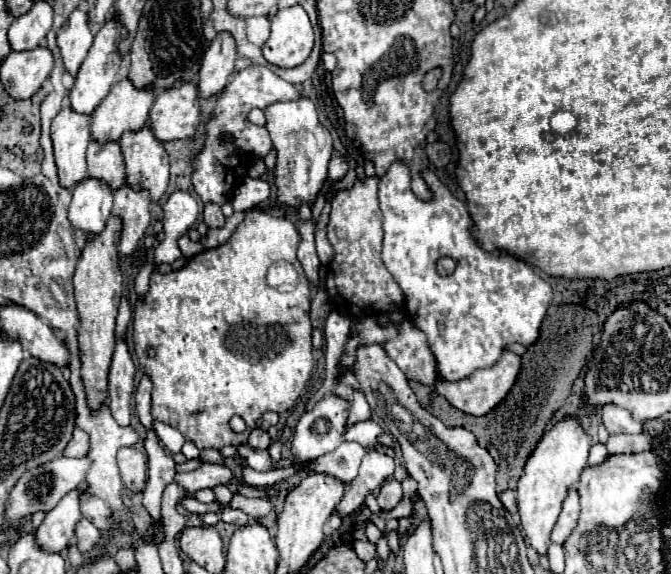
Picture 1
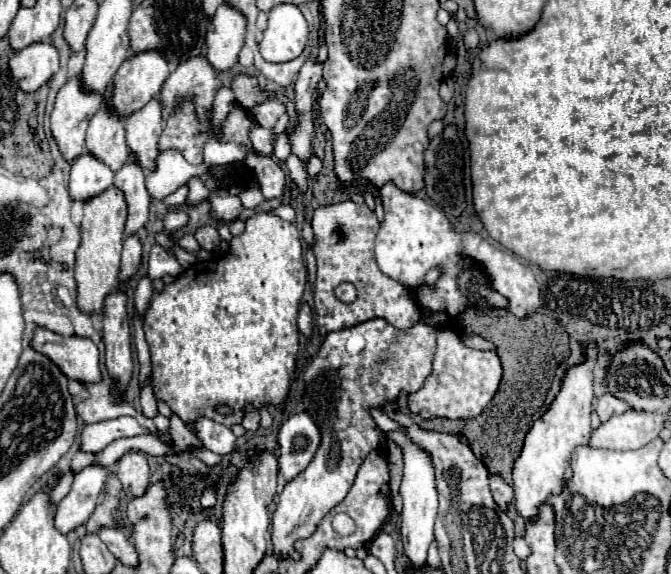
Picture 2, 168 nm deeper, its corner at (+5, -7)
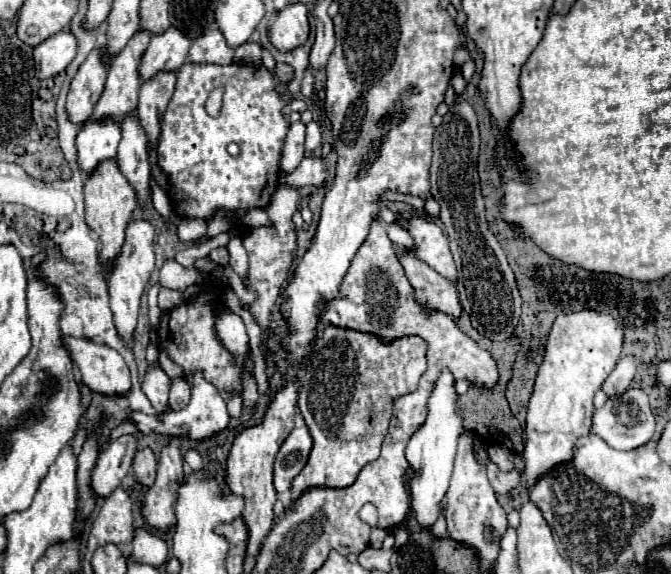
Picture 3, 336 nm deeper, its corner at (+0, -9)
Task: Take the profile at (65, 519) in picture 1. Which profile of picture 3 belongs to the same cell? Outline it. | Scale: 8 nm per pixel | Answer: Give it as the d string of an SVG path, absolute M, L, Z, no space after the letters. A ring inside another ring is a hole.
M121 436L105 452L99 454L89 484L95 498L109 498L113 490L121 484L123 476L131 468L135 446L137 442L133 436Z

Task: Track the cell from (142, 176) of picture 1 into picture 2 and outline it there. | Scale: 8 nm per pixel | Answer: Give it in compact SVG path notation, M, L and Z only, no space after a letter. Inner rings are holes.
M152 98L144 108L132 112L126 122L126 142L130 150L136 154L138 162L152 170L158 156L158 138L162 126L162 104L158 98Z

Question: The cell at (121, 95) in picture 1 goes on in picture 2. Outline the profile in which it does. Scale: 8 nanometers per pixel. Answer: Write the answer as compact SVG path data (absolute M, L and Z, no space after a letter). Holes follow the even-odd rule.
M148 50L148 52L138 52L138 54L128 56L114 76L110 106L114 110L118 110L118 114L122 114L122 116L130 116L134 110L142 108L144 104L148 104L148 100L152 100L154 96L160 94L160 88L168 76L170 76L170 64L168 64L168 58L164 56L164 52Z

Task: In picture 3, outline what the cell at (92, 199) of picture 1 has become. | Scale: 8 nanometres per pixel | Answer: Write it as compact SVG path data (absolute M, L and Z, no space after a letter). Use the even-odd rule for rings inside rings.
M89 120L87 124L83 124L77 134L79 170L89 176L97 170L101 162L115 160L119 140L121 140L121 128L111 120L103 122Z

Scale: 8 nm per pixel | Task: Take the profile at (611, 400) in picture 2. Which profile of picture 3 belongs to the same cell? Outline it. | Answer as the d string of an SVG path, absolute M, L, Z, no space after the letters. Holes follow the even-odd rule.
M625 356L617 362L615 370L609 374L609 378L605 380L603 384L603 392L609 396L609 398L617 398L621 394L627 392L629 388L629 382L633 380L633 374L635 374L635 360Z

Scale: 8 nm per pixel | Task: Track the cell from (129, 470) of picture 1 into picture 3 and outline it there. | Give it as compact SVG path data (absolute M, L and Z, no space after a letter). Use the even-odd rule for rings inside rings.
M149 448L135 452L133 458L133 476L141 486L153 486L155 482L155 470L157 470L157 460Z

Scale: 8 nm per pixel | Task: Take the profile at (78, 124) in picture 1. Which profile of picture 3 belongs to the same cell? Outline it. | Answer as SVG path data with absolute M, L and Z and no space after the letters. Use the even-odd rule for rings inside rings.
M93 50L79 66L67 94L67 118L69 122L83 126L93 114L93 106L103 94L107 80L107 64L103 62L103 50Z

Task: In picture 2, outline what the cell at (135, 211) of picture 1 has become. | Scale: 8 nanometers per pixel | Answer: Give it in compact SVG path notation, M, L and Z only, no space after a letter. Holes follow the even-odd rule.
M128 156L124 168L120 168L114 176L114 186L120 188L128 202L128 222L126 234L138 232L148 222L148 208L150 208L150 194L144 186L144 168L136 164L136 156Z

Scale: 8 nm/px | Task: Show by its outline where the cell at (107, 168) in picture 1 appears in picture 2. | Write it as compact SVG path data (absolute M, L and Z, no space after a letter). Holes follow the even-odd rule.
M108 84L102 106L88 124L86 150L98 156L114 172L118 172L126 162L130 148L126 144L126 132L124 132L126 118L108 106L110 92L112 92L112 84Z

